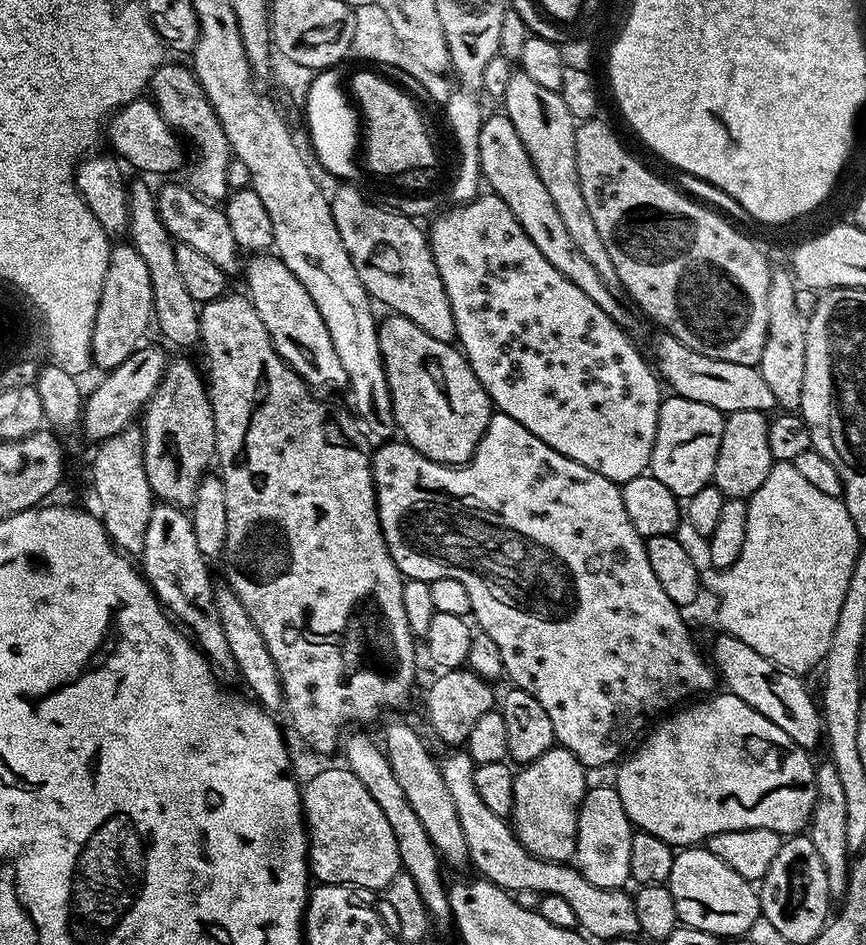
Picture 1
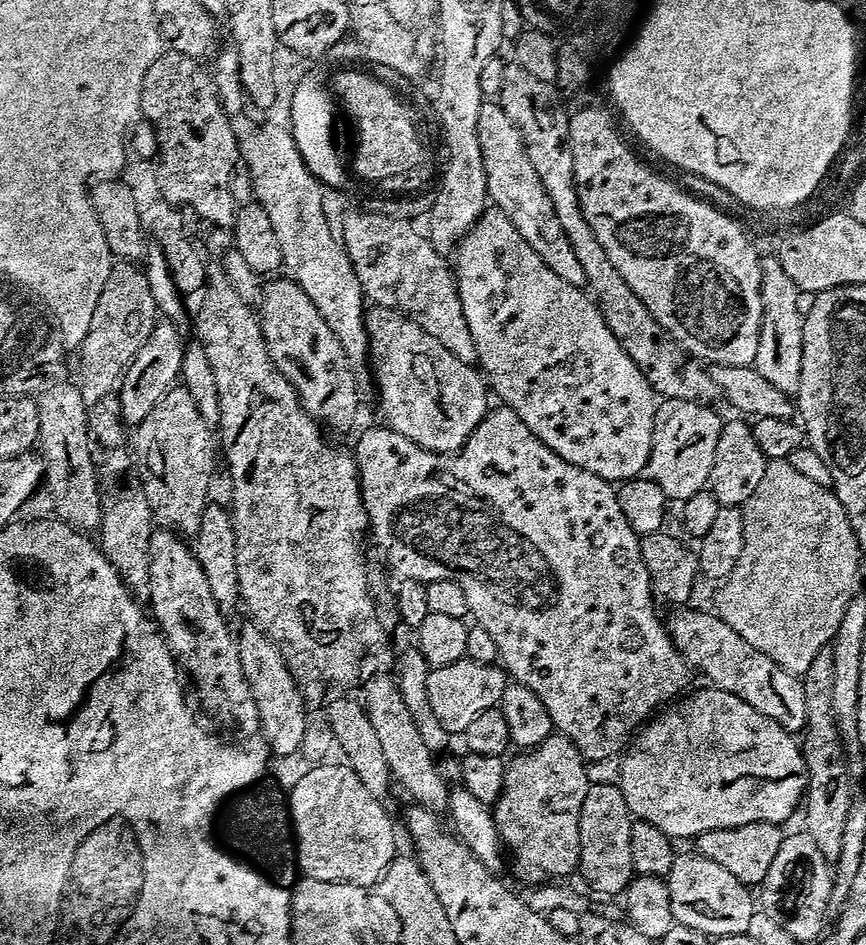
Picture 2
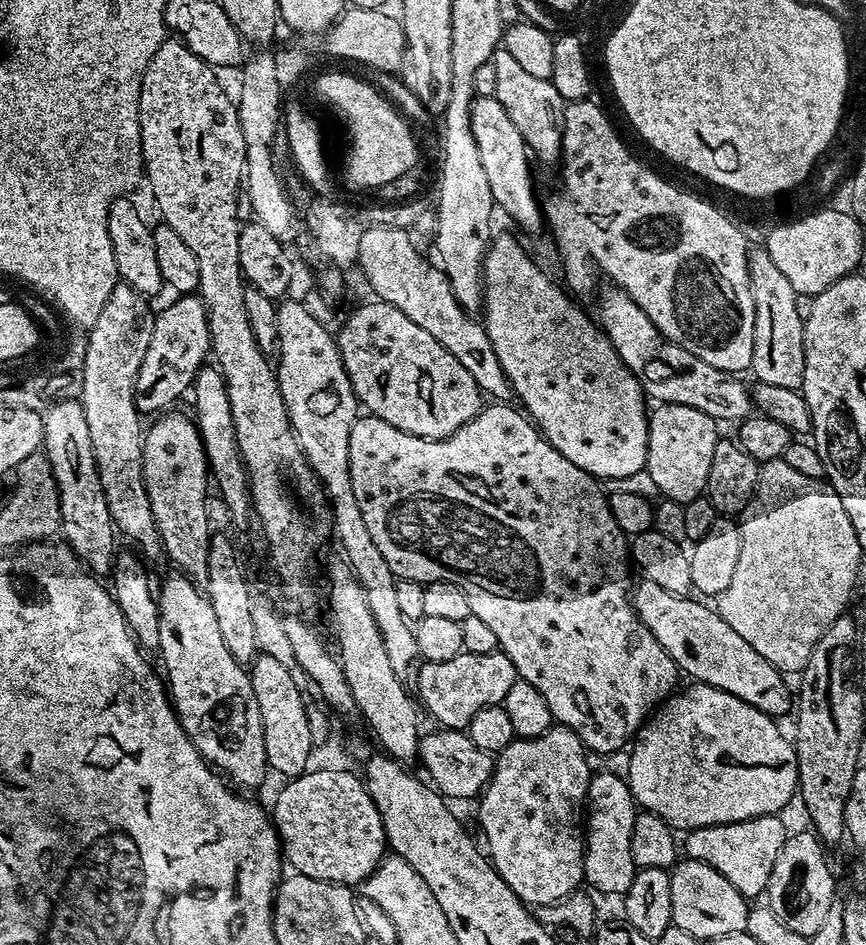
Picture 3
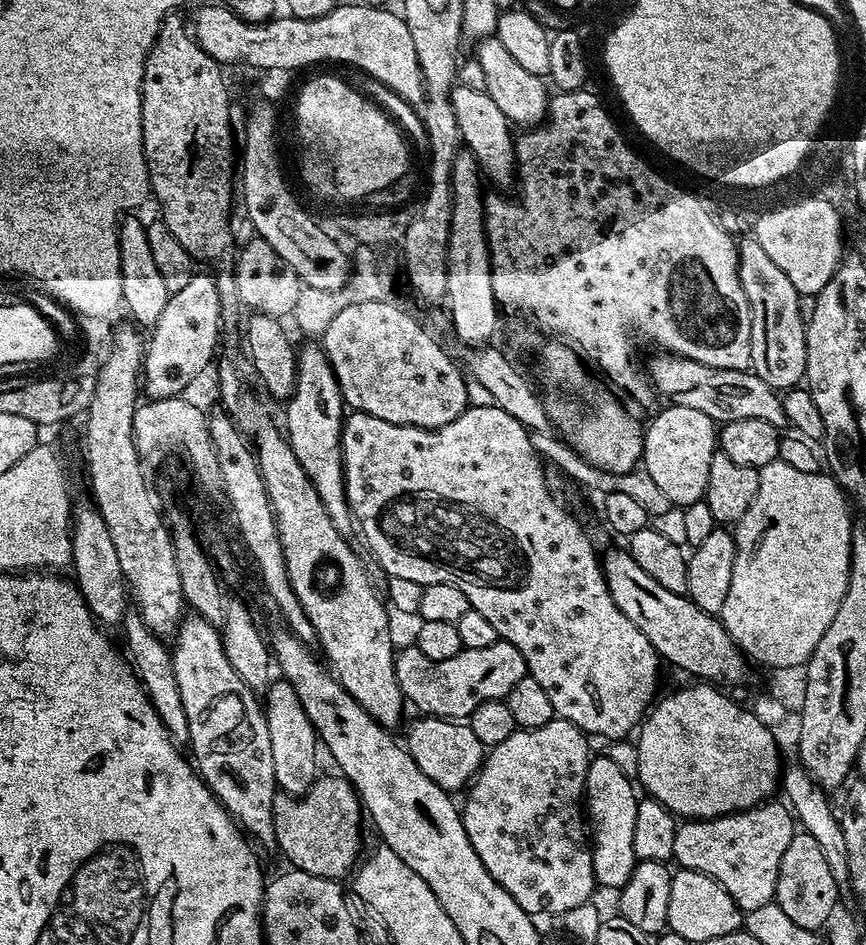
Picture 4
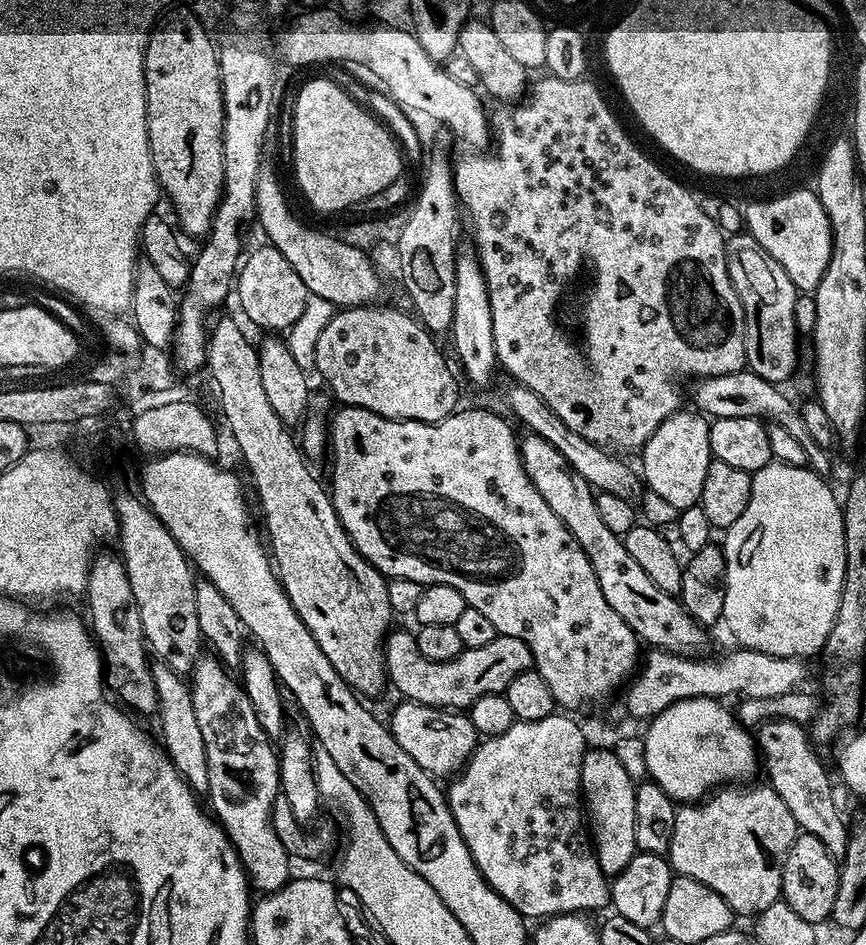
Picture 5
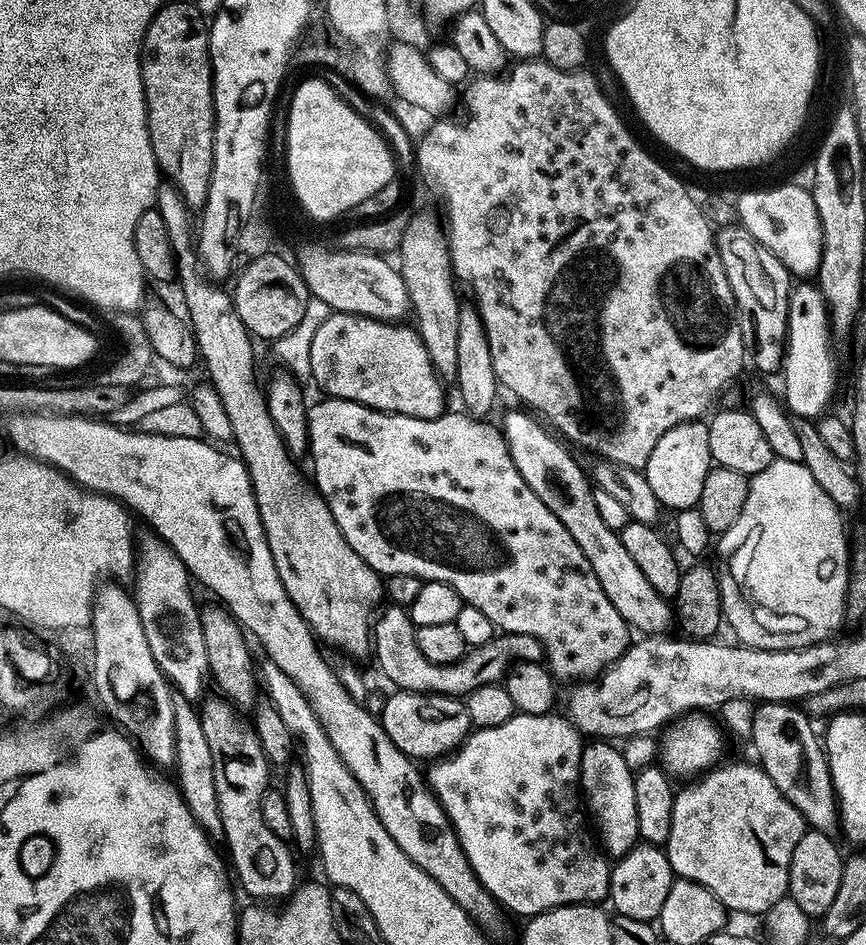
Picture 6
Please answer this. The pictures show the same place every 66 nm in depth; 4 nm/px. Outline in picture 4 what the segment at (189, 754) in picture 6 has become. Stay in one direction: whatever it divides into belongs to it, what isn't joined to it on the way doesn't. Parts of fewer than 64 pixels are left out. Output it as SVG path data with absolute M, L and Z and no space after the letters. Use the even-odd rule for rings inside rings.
M139 614L125 615L122 629L128 642L126 656L135 673L148 693L148 701L154 706L158 718L166 726L177 745L184 746L189 743L190 722L186 720L186 709L182 706L182 694L178 690L178 678L174 678L174 664L169 645L161 637L155 636L148 628L144 619Z

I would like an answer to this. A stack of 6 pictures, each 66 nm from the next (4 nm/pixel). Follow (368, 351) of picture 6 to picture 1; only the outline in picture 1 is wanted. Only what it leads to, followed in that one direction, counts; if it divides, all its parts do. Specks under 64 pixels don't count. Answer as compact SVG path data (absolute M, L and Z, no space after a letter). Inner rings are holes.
M388 314L379 321L376 333L388 385L392 391L392 405L399 435L414 450L439 464L459 466L471 461L480 439L494 411L491 398L486 394L482 382L474 374L463 351L449 341L430 338L426 330L414 326L404 316Z

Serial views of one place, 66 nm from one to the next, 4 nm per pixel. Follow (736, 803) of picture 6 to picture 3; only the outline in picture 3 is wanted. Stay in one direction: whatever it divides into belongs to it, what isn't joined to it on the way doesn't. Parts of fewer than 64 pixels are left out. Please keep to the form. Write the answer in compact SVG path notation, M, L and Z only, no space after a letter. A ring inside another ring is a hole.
M779 815L751 816L749 820L739 820L733 824L715 824L705 828L694 828L683 837L682 852L687 859L706 862L738 894L746 898L763 897L768 891L770 870L774 870L774 861L782 854L782 846L788 841L789 829L784 829Z

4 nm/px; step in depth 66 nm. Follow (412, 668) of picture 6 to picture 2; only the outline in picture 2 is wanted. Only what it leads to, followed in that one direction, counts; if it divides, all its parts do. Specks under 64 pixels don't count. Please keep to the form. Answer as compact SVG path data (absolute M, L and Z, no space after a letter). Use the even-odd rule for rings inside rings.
M465 658L450 662L450 666L431 669L426 678L426 691L430 697L430 707L445 730L451 734L462 734L466 726L470 726L470 721L477 714L482 714L482 710L499 705L509 683L510 677L499 663L487 664Z

